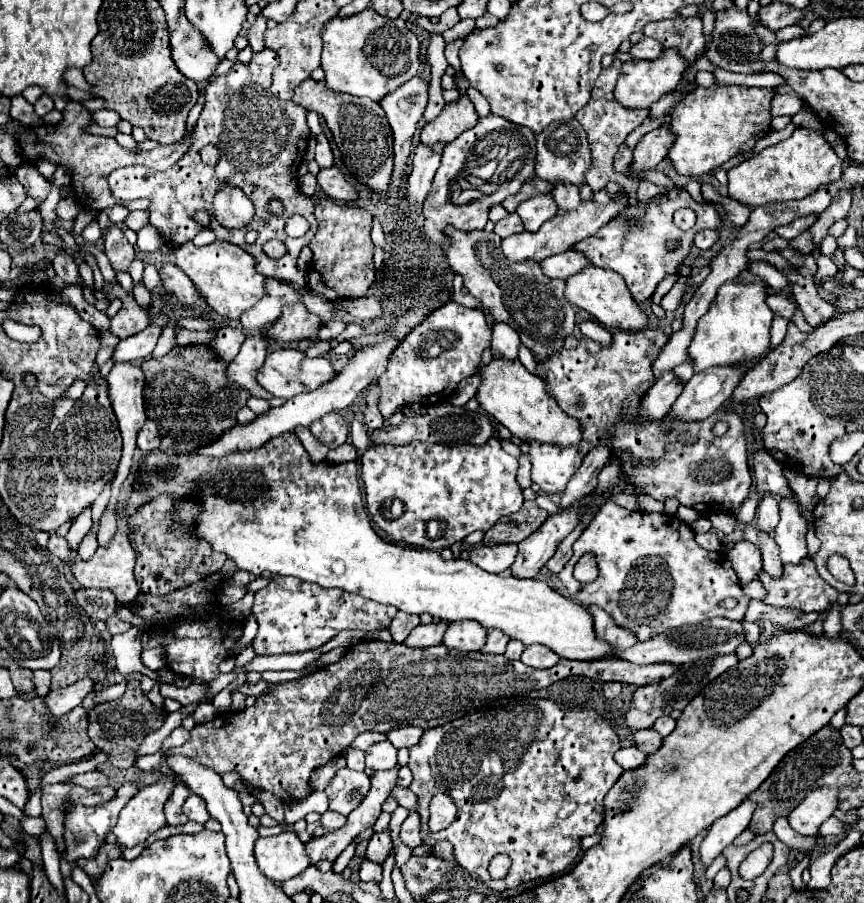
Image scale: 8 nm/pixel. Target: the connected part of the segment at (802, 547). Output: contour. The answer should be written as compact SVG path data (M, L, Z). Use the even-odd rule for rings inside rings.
M796 496L780 498L780 522L774 530L774 540L780 546L784 564L796 564L808 556L806 550L806 520L800 514Z

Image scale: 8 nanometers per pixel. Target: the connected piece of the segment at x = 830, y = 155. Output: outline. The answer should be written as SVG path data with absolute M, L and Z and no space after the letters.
M796 128L788 140L764 148L760 154L744 160L728 170L728 194L730 198L756 208L768 202L800 200L814 194L820 186L832 184L842 176L842 160L820 132L808 128Z

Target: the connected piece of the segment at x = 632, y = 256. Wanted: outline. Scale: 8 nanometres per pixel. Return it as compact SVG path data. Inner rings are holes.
M682 188L676 192L666 192L660 198L640 202L638 206L626 206L624 212L614 216L596 234L584 238L584 242L578 242L570 250L582 252L594 266L606 266L606 268L618 272L620 276L624 276L626 286L632 292L634 300L638 304L642 304L644 300L648 300L656 292L656 286L666 276L678 274L678 268L684 264L684 260L688 258L688 254L694 246L692 240L694 240L696 232L700 232L704 228L718 230L722 226L724 226L724 218L714 208L714 204L710 204L710 202L700 204ZM684 206L692 208L696 212L696 226L688 232L682 232L680 228L676 228L674 220L672 220L674 212L678 208L684 208ZM662 240L666 240L666 242L680 240L680 248L674 252L668 252L668 248L666 248L666 244L662 244Z

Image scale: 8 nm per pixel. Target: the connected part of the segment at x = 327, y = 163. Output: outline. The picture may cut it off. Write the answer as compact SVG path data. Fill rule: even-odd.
M324 134L316 138L316 162L320 168L330 168L334 164L334 156L330 150L330 142Z

